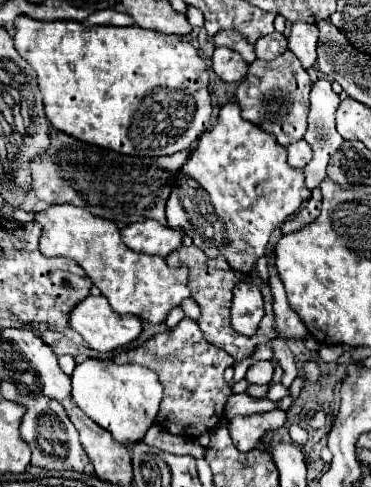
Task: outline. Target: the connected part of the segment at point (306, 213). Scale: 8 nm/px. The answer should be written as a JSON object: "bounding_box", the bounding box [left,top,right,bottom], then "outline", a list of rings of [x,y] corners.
{"bounding_box":[281,188,321,234],"outline":[[[315,188],[311,200],[307,202],[307,206],[301,208],[289,222],[283,222],[283,226],[281,226],[283,234],[295,232],[295,230],[299,230],[299,228],[311,224],[311,222],[319,216],[319,212],[321,212],[321,188]]]}

